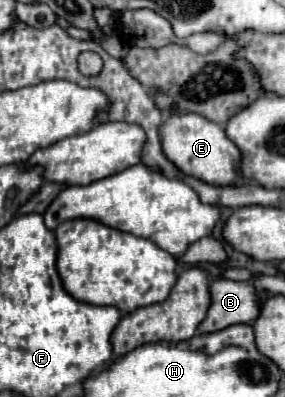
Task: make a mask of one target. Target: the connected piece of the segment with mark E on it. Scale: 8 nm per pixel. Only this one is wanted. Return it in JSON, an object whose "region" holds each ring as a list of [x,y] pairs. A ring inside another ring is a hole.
{"region":[[[172,114],[166,118],[160,126],[160,138],[162,138],[162,150],[166,158],[184,174],[194,176],[198,180],[204,180],[208,184],[216,186],[228,186],[236,184],[240,178],[238,160],[242,160],[240,150],[228,140],[224,130],[200,114]]]}

